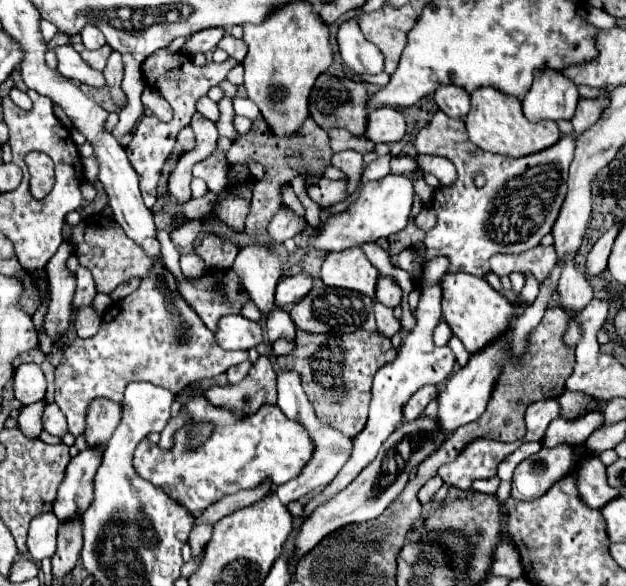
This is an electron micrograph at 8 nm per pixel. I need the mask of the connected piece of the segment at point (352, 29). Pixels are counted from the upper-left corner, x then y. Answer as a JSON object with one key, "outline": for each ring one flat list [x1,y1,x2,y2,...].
{"outline":[[357,16,343,22,337,30,337,44,343,62,355,74,379,74,383,72,383,54,377,46,365,40]]}

